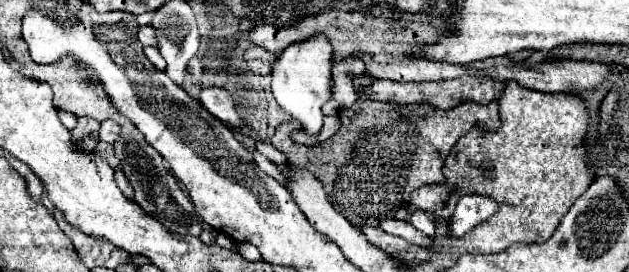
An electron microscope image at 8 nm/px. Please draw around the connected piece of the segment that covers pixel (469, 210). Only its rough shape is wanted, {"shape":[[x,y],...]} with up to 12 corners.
{"shape":[[482,195],[462,197],[450,217],[460,239],[496,215],[498,203]]}

